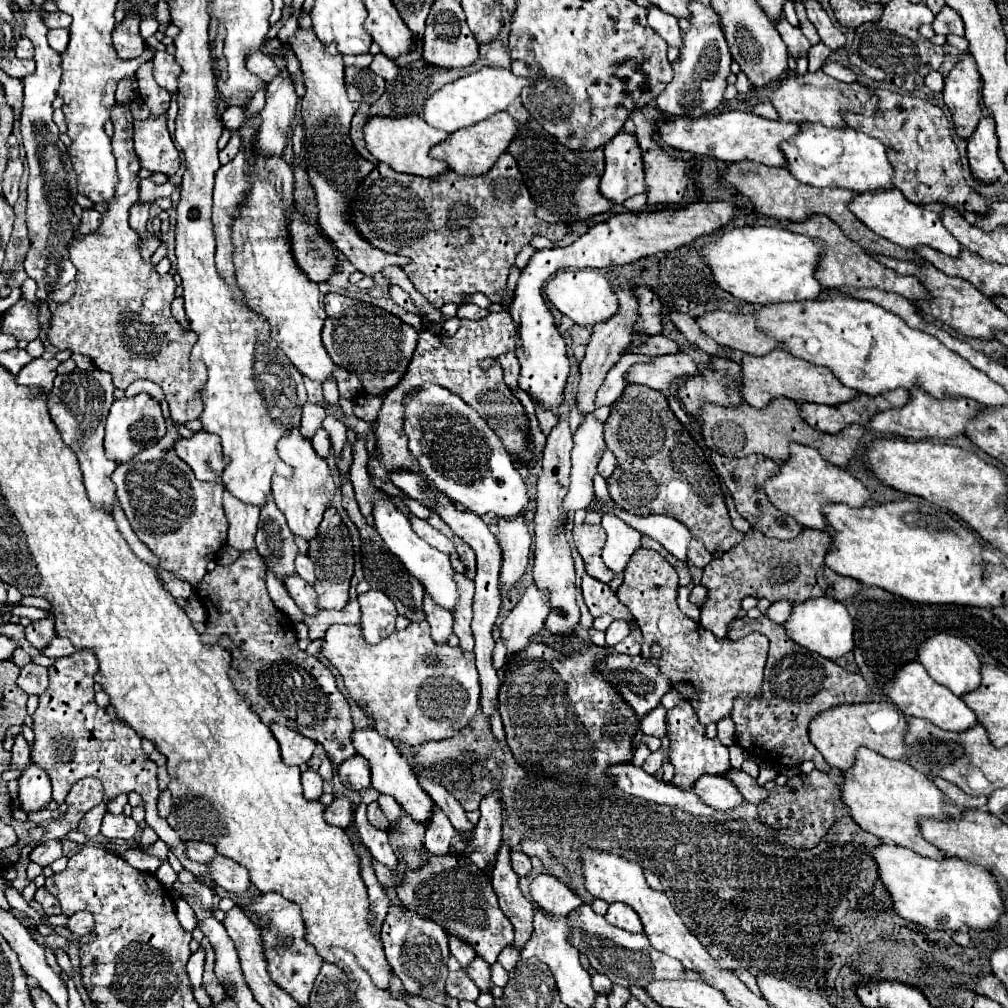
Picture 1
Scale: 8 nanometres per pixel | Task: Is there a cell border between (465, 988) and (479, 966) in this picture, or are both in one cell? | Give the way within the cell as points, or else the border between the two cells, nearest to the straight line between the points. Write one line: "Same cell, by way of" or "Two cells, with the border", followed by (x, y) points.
Two cells, with the border (466, 971), (468, 973), (468, 976), (472, 978), (472, 980), (476, 983), (476, 986), (478, 986), (478, 988), (481, 990), (481, 993)

